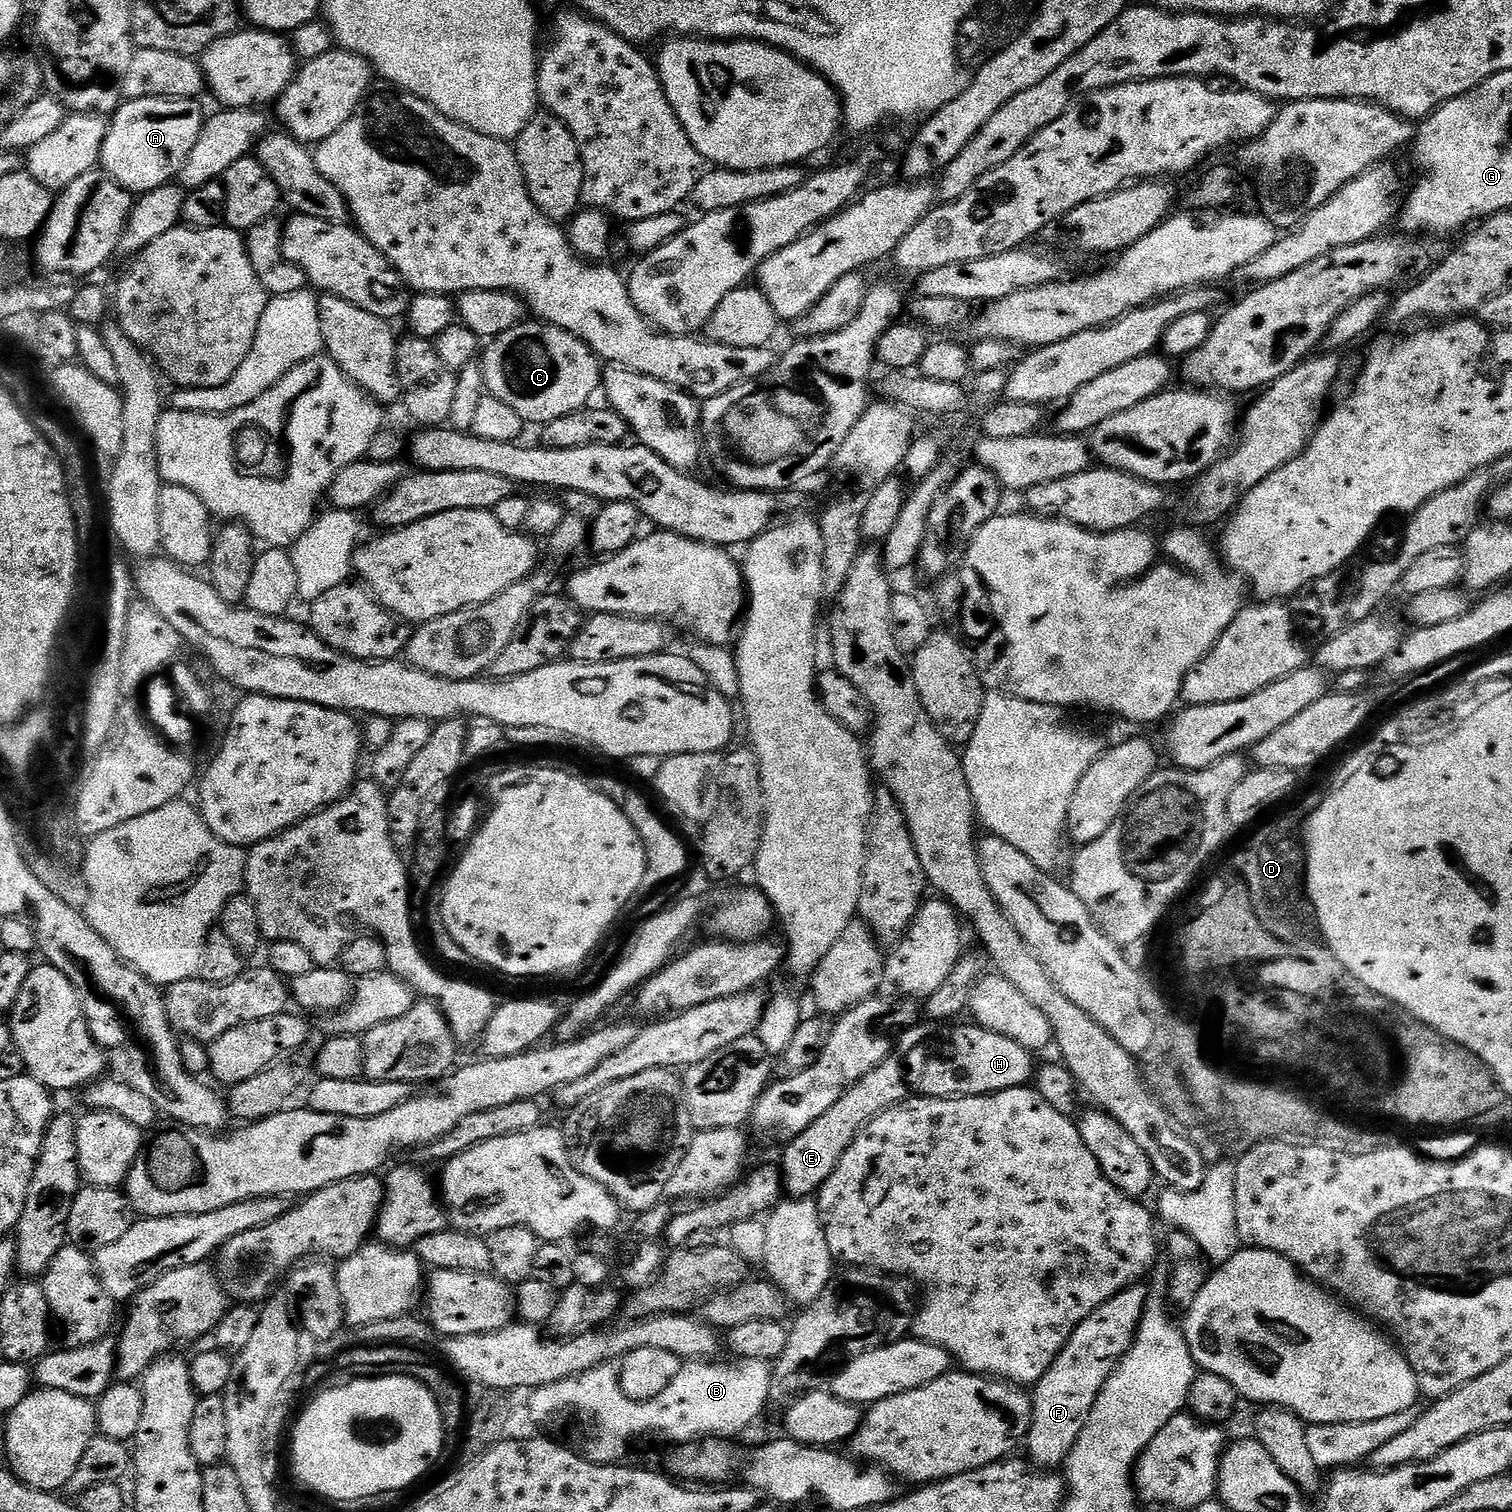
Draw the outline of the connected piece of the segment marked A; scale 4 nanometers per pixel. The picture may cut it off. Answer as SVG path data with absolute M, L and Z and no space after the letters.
M170 98L124 100L120 107L111 113L108 120L108 133L102 142L98 163L103 175L109 176L125 192L133 194L143 194L175 181L190 150L194 150L196 139L200 136L200 127L206 119L205 113L200 113L198 105L196 100L171 100Z

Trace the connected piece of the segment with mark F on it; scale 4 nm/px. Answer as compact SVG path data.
M1138 1283L1114 1294L1110 1302L1102 1302L1102 1306L1070 1334L1050 1370L1046 1370L1031 1389L1032 1421L1028 1427L1026 1456L1037 1469L1059 1469L1070 1450L1074 1450L1074 1442L1078 1442L1078 1434L1082 1434L1082 1426L1086 1426L1086 1418L1090 1418L1090 1410L1102 1386L1120 1365L1120 1359L1128 1353L1128 1347L1136 1337L1149 1295L1149 1289Z

